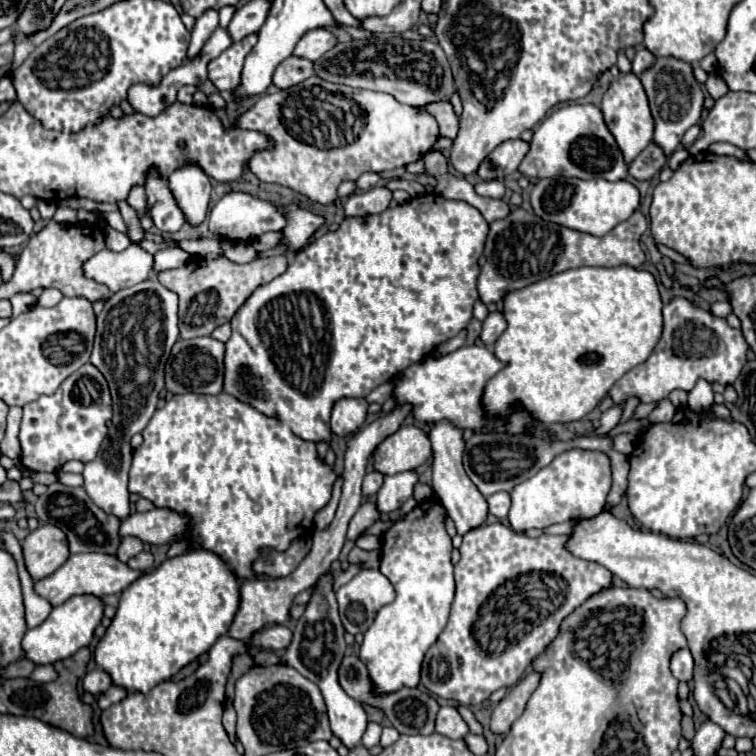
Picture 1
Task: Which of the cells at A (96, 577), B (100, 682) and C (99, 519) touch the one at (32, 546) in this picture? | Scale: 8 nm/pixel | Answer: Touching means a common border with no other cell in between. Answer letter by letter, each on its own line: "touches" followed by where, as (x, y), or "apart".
A: touches (54, 571)
B: apart
C: touches (62, 530)

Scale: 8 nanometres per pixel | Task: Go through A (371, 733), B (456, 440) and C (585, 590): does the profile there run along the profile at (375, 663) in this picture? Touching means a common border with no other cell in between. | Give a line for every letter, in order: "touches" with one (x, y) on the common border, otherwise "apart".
A: apart
B: touches (442, 504)
C: touches (444, 627)

